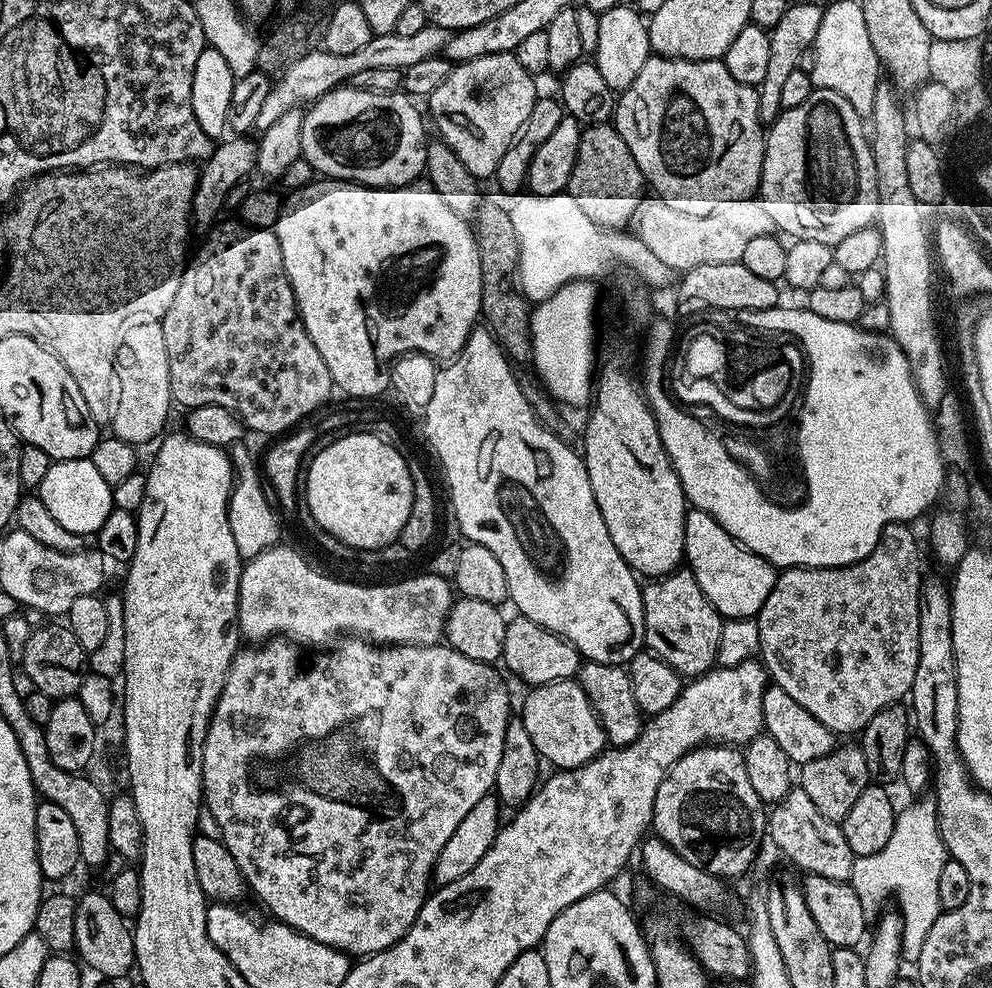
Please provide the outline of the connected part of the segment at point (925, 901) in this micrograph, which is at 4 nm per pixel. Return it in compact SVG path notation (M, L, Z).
M904 810L897 811L894 834L890 834L890 842L886 842L886 846L882 846L878 854L857 856L852 861L850 883L858 894L858 902L862 902L865 916L875 917L891 896L896 899L895 907L904 923L900 954L909 962L920 959L922 942L926 942L930 926L934 926L942 911L938 902L938 877L942 875L942 866L946 866L950 857L939 831L931 831L916 832L915 814Z

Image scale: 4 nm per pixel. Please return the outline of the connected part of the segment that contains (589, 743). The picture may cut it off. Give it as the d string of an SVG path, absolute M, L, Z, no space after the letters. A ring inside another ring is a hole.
M575 679L559 680L537 684L527 691L524 709L518 712L518 716L524 721L541 761L548 763L549 760L553 769L567 770L582 766L605 751L604 728L579 682Z

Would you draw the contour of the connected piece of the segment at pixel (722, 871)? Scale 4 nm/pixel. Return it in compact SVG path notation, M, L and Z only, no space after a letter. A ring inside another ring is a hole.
M705 746L695 748L681 758L670 769L662 786L658 786L650 828L673 850L682 854L690 866L698 866L721 878L744 876L755 862L760 842L766 835L766 806L758 794L754 794L754 786L750 786L743 751L732 746Z

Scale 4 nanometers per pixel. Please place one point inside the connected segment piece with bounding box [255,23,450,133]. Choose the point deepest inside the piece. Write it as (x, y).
(320, 72)

